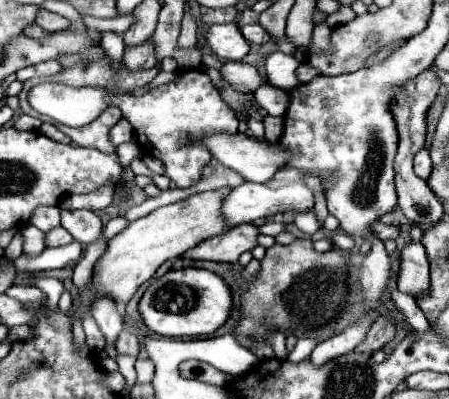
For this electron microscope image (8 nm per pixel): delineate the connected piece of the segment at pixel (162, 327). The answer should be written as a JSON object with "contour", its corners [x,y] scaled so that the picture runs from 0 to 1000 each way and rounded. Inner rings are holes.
{"contour":[[[452,672],[376,677],[363,697],[345,702],[310,757],[310,782],[323,817],[354,842],[465,842],[488,827],[514,792],[519,747],[506,707]]]}

